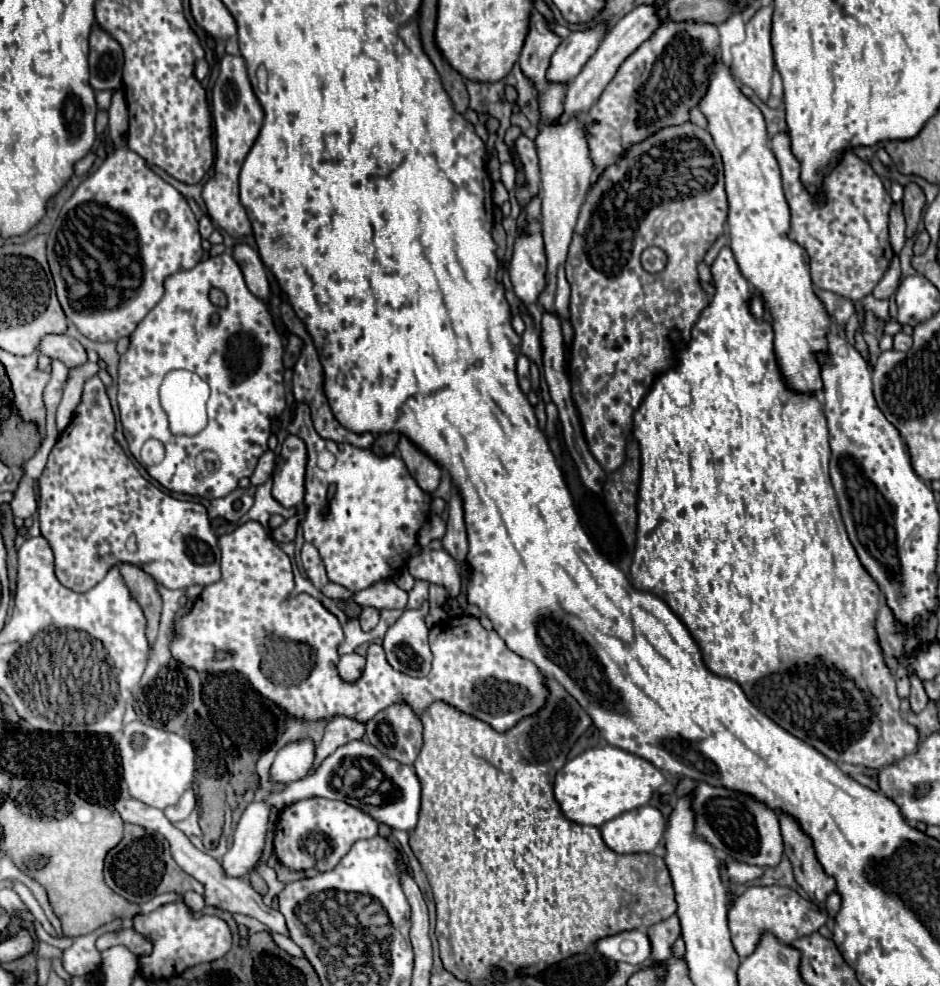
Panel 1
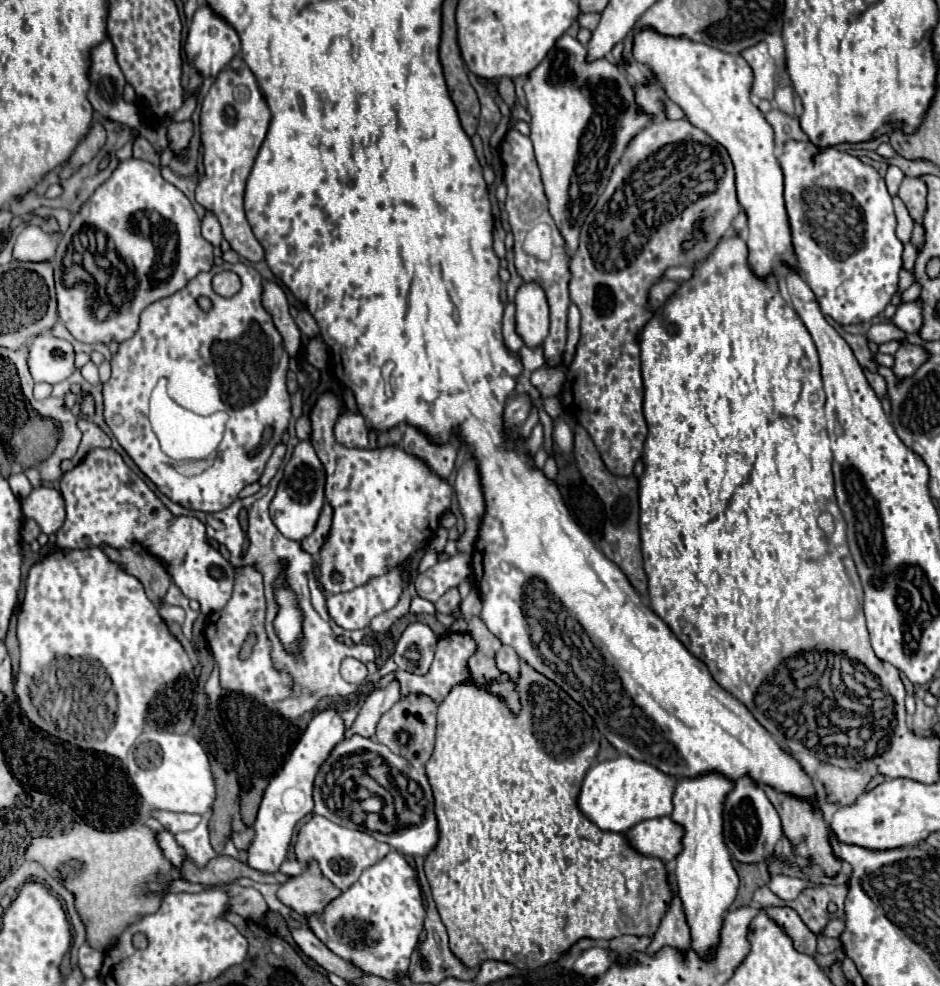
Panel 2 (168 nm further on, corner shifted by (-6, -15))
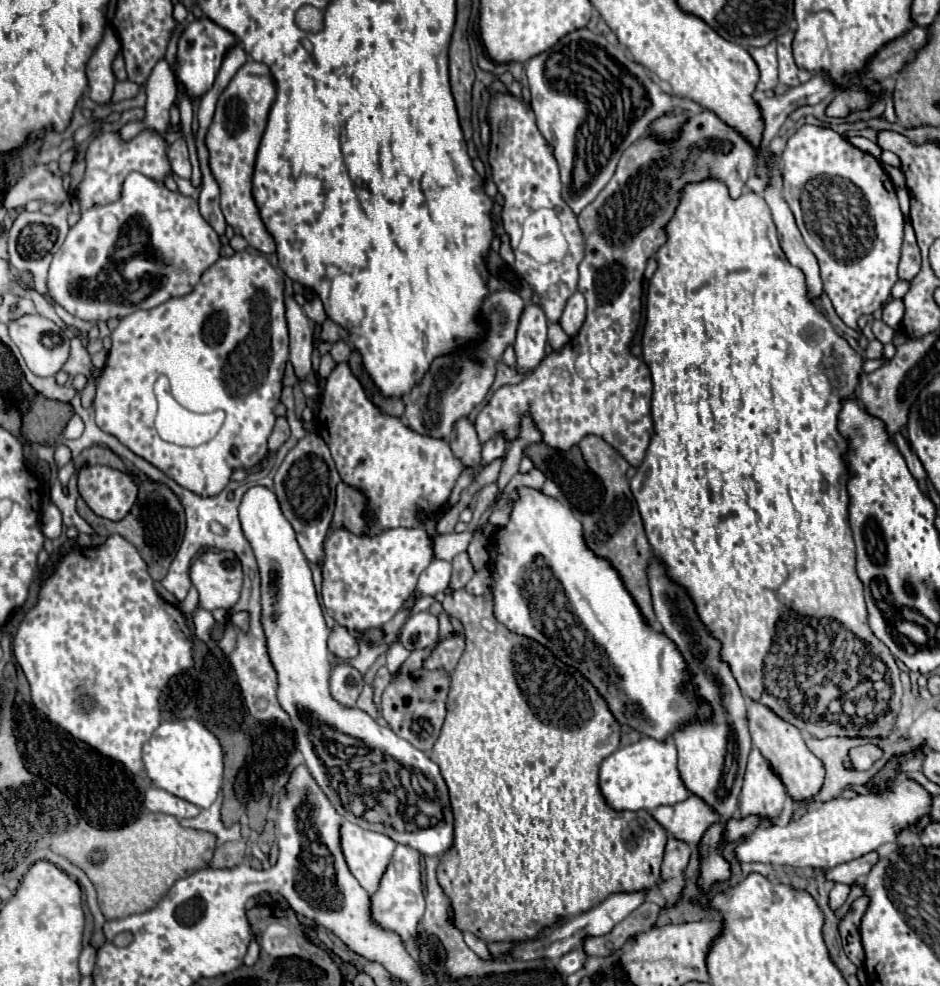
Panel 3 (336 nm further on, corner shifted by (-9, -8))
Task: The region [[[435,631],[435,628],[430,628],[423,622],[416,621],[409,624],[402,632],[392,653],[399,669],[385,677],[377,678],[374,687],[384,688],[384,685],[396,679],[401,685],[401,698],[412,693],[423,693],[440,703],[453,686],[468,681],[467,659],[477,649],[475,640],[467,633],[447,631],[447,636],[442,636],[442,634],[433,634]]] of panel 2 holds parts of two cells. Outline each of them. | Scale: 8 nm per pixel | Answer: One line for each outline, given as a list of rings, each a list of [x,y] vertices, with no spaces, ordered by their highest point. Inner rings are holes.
[[[419,621],[405,628],[392,653],[399,670],[420,675],[428,673],[439,637],[439,634],[433,634],[435,631]]]
[[[447,631],[446,634],[447,636],[442,636],[441,634],[438,637],[436,651],[428,673],[420,675],[398,669],[396,672],[389,673],[387,676],[385,675],[385,677],[377,678],[377,683],[374,684],[374,687],[376,689],[384,688],[384,685],[396,679],[401,685],[401,698],[405,698],[405,696],[412,693],[423,693],[433,698],[435,702],[440,703],[443,701],[453,686],[468,681],[467,659],[477,649],[475,640],[467,633],[451,633]]]

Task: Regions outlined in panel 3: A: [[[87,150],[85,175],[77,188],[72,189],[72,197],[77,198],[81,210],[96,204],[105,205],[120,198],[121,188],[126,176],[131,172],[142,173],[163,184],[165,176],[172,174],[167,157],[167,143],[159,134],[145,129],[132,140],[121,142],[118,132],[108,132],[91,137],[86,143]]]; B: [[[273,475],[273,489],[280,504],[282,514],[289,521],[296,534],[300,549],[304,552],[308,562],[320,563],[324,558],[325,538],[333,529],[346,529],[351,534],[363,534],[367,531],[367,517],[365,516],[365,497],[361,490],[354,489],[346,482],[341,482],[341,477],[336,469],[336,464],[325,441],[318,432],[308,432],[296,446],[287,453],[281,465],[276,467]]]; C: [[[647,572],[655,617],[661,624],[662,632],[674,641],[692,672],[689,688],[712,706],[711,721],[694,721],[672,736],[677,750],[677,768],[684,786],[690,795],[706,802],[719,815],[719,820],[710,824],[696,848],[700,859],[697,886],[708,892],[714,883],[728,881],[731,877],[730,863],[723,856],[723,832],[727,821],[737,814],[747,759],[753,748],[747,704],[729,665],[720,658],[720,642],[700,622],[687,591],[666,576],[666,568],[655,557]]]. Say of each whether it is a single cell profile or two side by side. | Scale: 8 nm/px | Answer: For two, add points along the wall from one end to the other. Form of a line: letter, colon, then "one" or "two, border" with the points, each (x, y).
A: one
B: two, border (340, 481), (335, 488), (334, 508), (330, 522), (331, 529)
C: one

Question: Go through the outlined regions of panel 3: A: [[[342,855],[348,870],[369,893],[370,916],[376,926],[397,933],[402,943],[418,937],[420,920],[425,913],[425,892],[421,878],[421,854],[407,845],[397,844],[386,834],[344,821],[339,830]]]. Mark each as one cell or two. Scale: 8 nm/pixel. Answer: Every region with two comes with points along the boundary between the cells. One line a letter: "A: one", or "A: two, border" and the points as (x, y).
A: two, border (396, 843), (375, 891), (369, 894)

